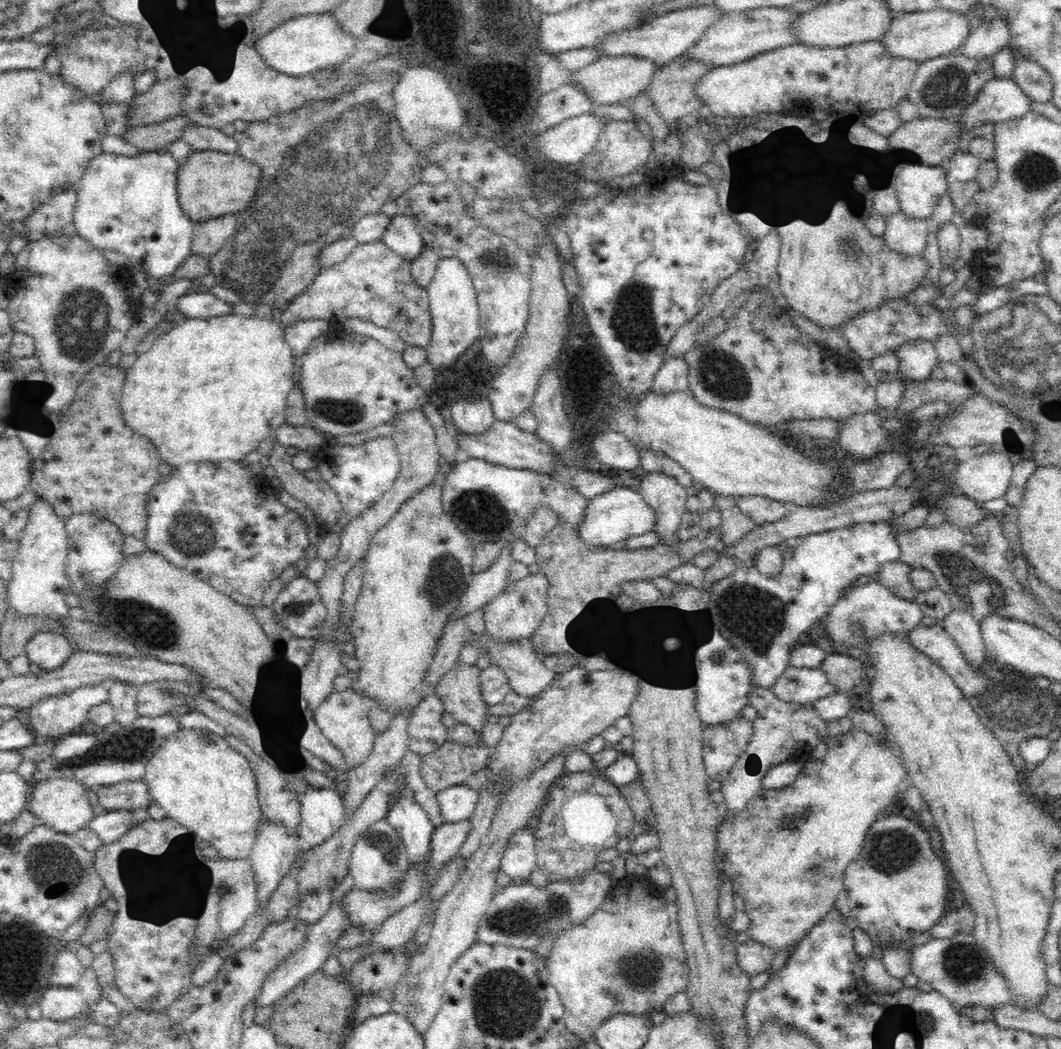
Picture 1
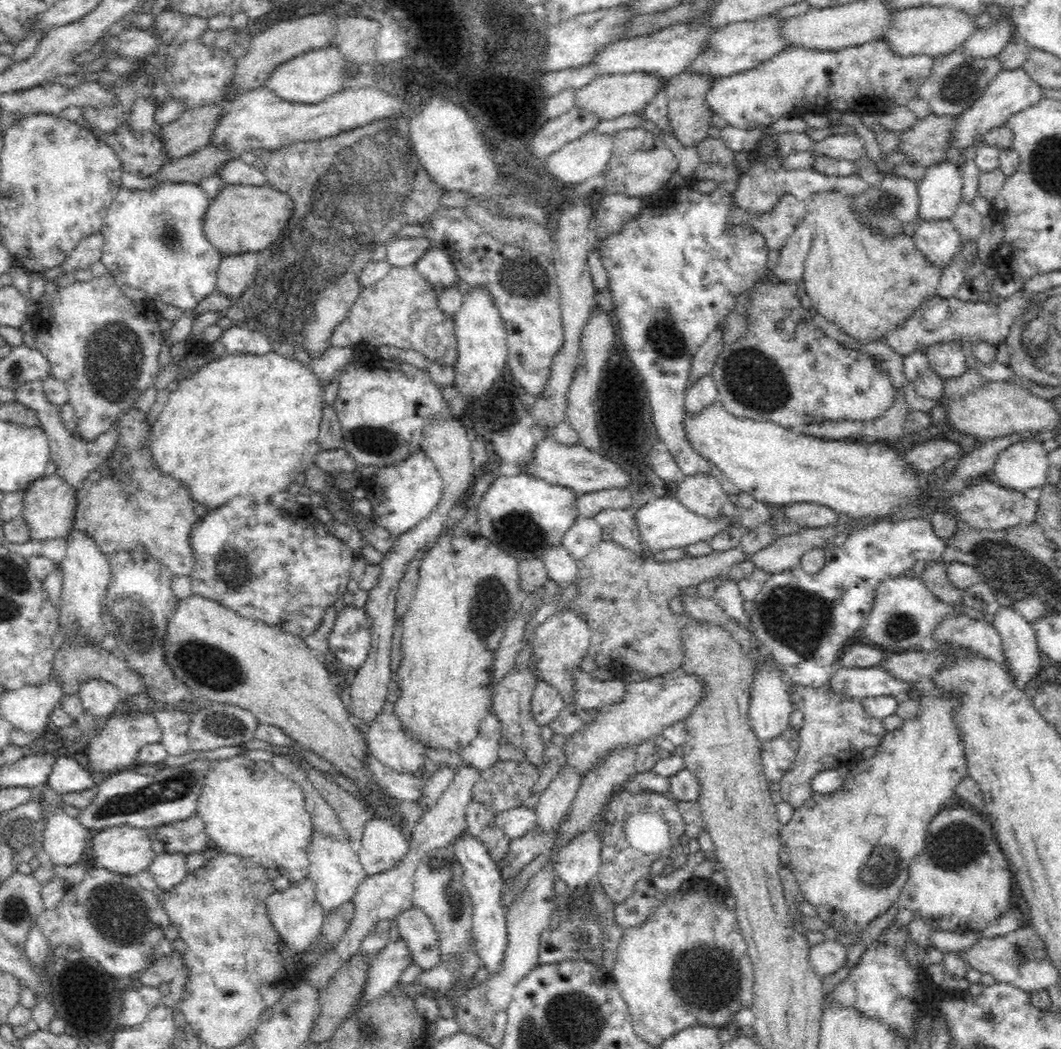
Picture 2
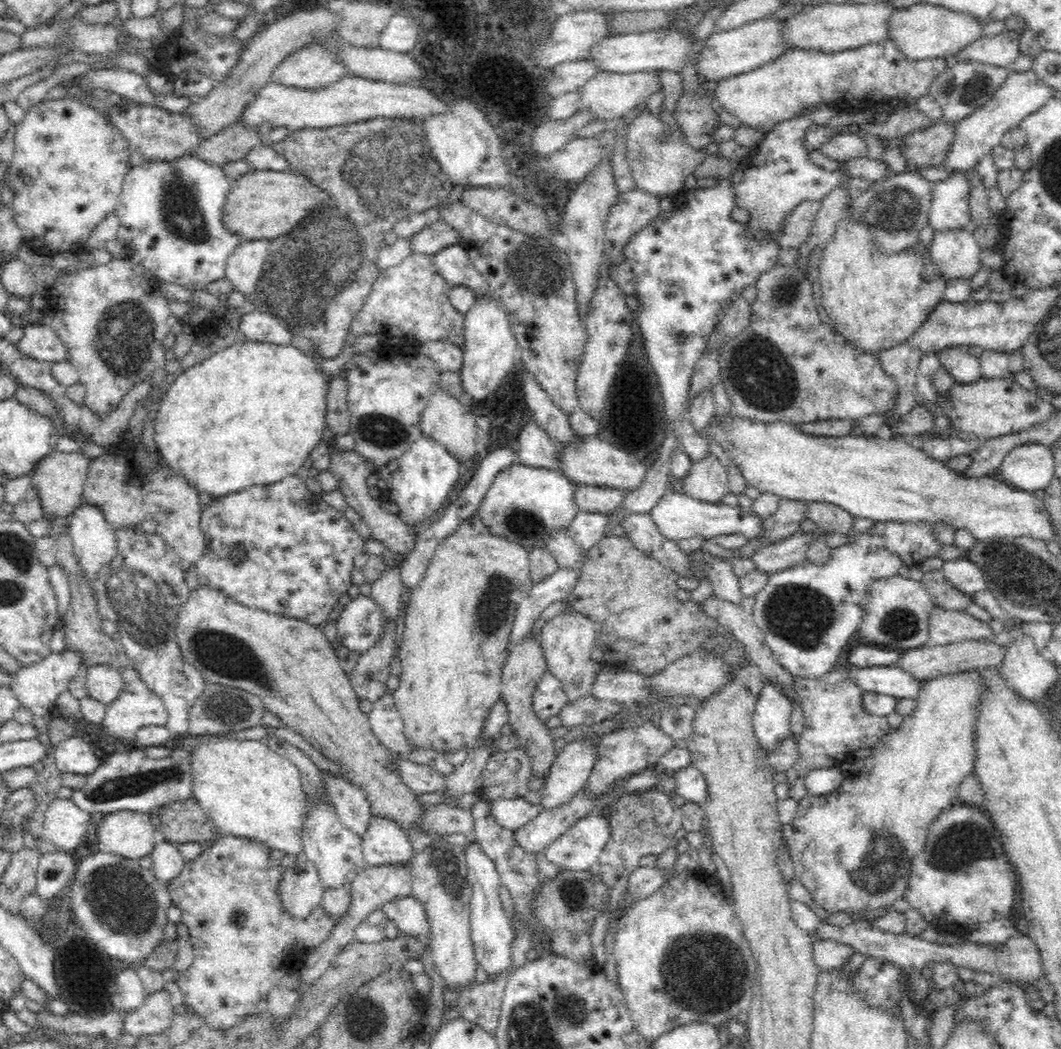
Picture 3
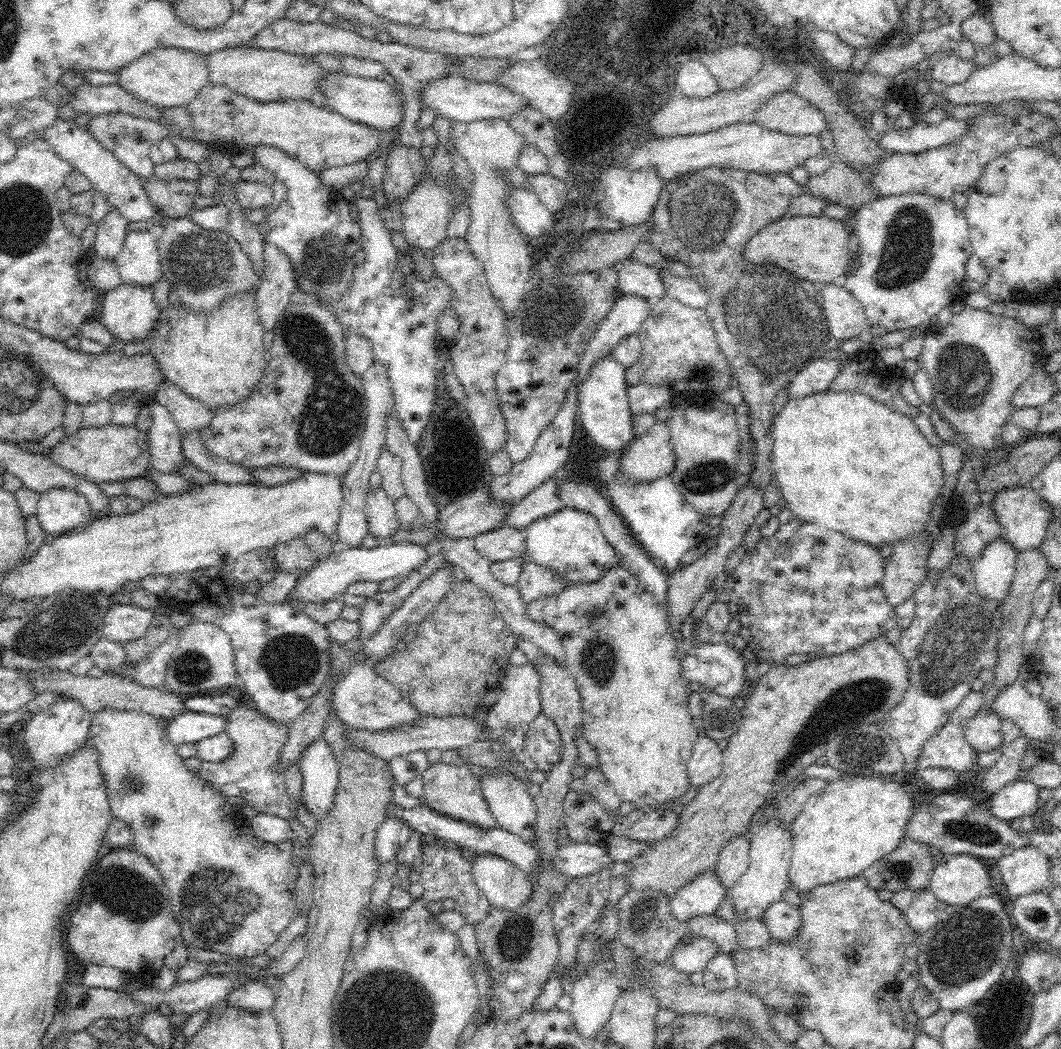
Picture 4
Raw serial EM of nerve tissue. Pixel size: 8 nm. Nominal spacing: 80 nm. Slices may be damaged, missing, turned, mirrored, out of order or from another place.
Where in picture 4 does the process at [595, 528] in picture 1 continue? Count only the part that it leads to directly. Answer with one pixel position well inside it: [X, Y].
[328, 578]

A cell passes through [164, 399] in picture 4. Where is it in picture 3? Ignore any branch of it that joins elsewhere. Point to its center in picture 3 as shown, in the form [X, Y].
[901, 363]

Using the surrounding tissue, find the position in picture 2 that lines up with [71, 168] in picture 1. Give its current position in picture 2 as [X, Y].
[94, 211]

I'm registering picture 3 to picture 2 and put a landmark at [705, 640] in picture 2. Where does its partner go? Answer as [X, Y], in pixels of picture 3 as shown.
[710, 636]

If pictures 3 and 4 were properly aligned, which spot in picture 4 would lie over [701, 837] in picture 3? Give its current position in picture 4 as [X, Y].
[388, 883]

